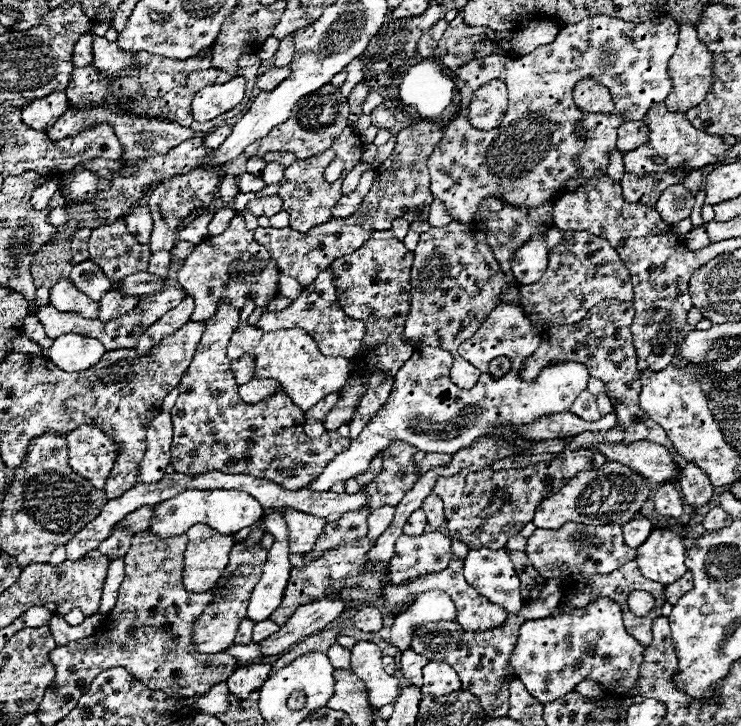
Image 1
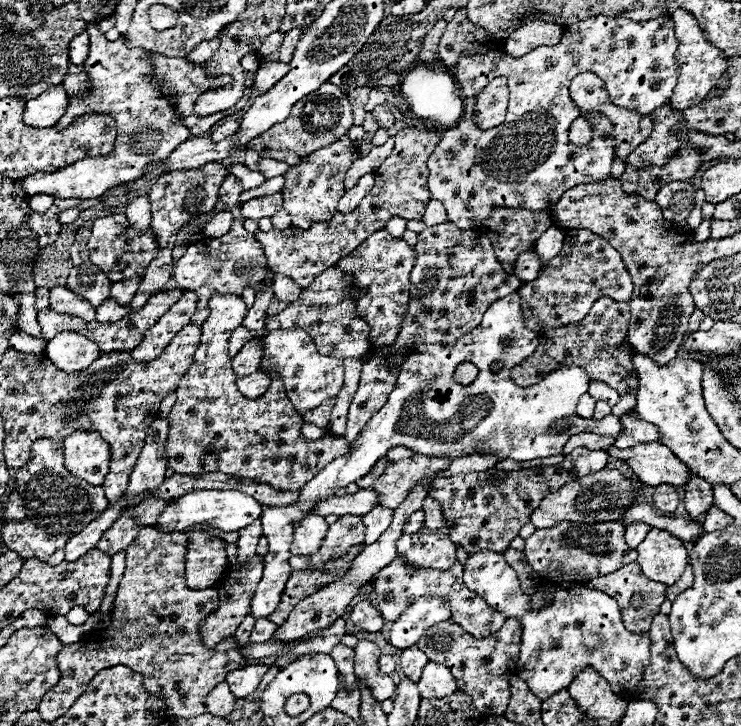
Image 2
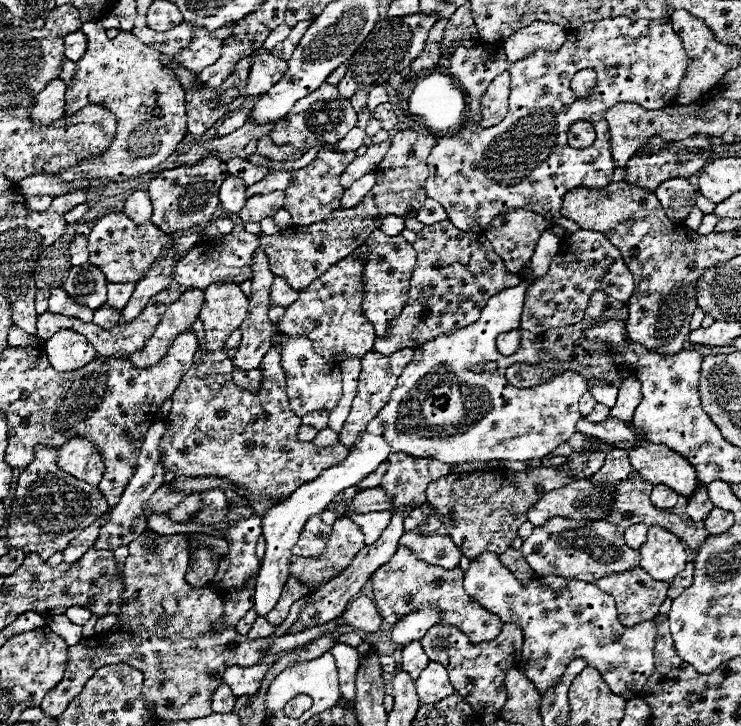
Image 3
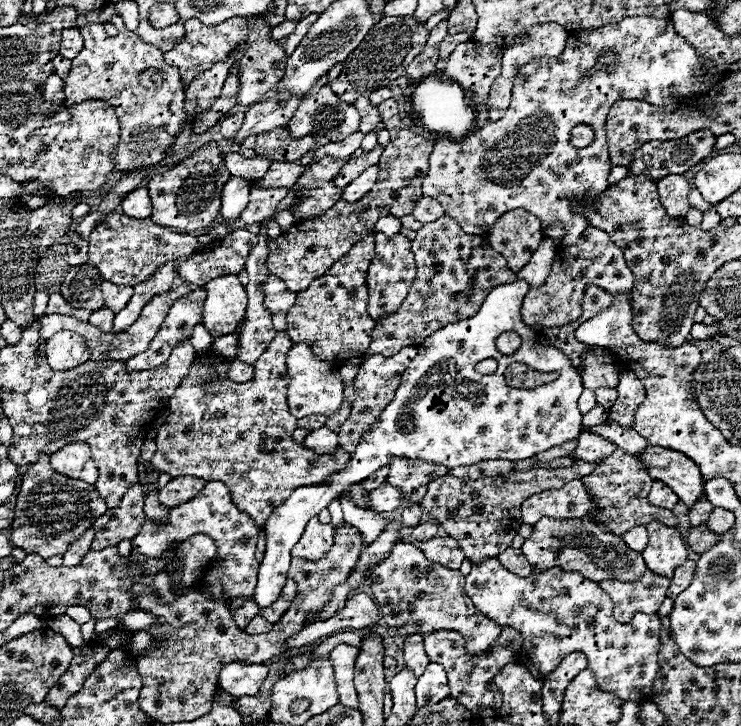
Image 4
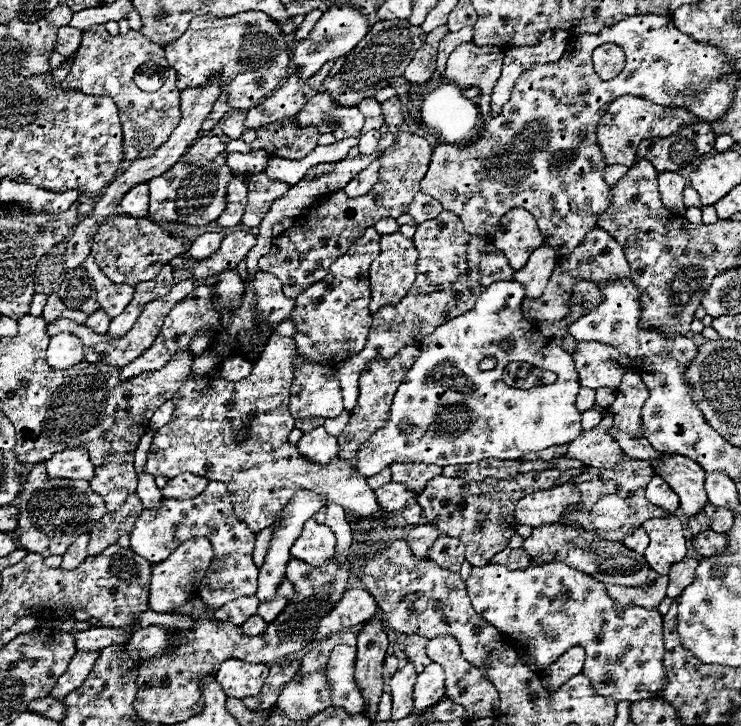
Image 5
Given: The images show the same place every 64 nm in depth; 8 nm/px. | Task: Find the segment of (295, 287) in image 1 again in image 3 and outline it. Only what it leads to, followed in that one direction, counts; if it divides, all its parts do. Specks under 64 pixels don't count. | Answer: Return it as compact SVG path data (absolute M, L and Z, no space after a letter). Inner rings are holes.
M274 276L274 284L272 284L272 292L270 292L270 304L288 308L290 304L294 304L294 300L298 300L298 292L294 288L290 288L286 278Z

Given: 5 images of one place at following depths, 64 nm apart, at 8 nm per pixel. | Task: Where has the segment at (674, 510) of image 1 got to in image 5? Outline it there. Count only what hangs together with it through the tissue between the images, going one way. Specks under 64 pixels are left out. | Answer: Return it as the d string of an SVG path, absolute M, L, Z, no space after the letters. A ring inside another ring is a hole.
M654 476L650 480L650 484L646 488L646 498L652 504L656 504L656 506L660 506L660 508L664 508L668 512L674 512L680 506L680 500L678 500L676 492L672 488L668 488L668 484L660 476Z

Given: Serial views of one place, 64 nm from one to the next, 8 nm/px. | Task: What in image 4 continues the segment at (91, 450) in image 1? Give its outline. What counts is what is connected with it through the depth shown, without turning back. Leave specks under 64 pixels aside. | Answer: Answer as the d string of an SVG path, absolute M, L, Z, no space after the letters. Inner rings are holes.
M66 444L62 450L50 456L50 464L56 472L76 480L94 484L98 480L98 466L92 460L88 444Z

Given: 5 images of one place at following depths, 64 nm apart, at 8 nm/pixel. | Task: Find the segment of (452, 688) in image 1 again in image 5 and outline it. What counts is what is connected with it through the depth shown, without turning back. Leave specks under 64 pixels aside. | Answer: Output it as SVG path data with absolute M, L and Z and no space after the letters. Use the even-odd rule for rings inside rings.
M428 664L428 668L418 676L416 688L414 688L414 708L424 710L434 706L446 696L446 684L444 684L444 668L440 664Z

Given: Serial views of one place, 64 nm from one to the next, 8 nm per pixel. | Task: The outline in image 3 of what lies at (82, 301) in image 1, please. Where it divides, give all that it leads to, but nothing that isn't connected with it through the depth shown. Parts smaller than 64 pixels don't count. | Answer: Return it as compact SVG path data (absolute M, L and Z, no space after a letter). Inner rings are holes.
M52 288L50 290L50 300L48 300L48 310L54 314L64 314L64 316L78 316L80 320L92 320L94 310L86 308L84 304L74 302L66 290L62 288Z

